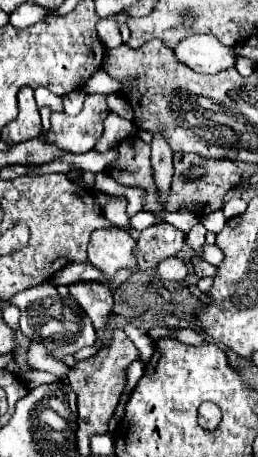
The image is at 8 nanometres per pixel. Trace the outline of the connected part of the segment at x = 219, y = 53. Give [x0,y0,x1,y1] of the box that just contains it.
[174,35,238,73]

